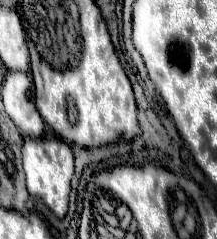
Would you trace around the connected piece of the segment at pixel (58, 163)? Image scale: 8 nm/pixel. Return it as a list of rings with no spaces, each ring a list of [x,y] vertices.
[[[43,137],[43,139],[25,139],[23,143],[23,169],[27,191],[39,197],[59,219],[67,213],[69,193],[71,193],[71,177],[73,177],[73,151],[71,147],[57,139],[57,137]]]

